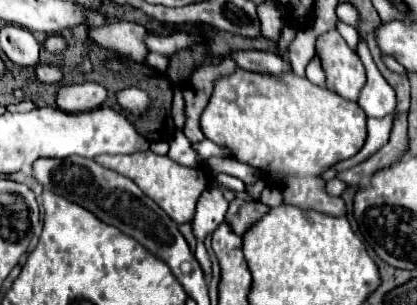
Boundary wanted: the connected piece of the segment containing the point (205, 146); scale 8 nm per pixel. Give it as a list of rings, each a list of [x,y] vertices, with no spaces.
[[[201,140],[201,142],[193,144],[193,150],[201,156],[201,160],[209,160],[209,158],[213,158],[213,156],[219,156],[219,158],[233,158],[233,156],[231,156],[231,150],[227,150],[225,146],[213,144],[211,140]]]

